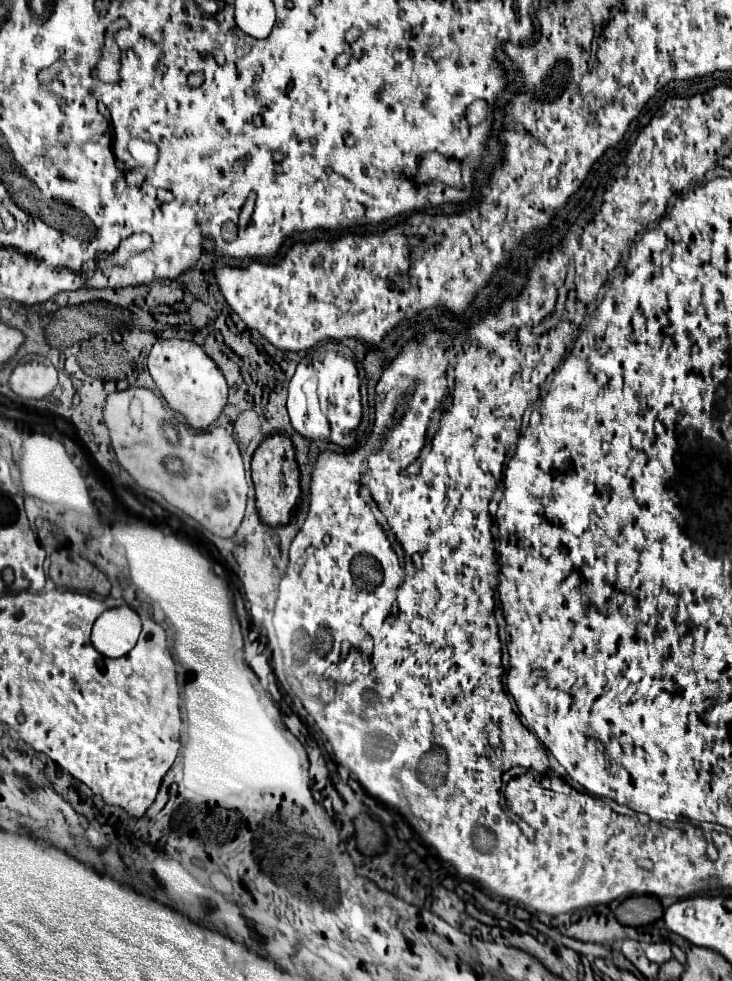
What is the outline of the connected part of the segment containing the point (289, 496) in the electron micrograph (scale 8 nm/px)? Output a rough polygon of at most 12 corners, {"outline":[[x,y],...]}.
{"outline":[[286,435],[252,455],[262,523],[286,525],[300,503],[300,471]]}

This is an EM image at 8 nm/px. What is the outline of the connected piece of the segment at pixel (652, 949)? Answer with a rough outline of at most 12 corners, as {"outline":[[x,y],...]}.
{"outline":[[652,943],[646,949],[650,961],[672,959],[668,943]]}

